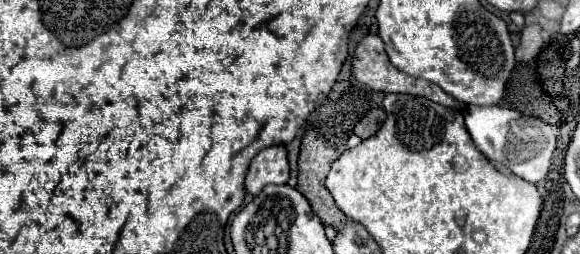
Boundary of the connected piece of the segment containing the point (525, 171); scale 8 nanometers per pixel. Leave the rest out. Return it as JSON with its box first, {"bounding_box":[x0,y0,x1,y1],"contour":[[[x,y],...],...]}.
{"bounding_box":[464,105,556,183],"contour":[[[470,105],[464,113],[466,129],[474,139],[476,147],[484,151],[490,161],[506,165],[514,175],[538,183],[546,177],[552,165],[552,153],[556,149],[556,128],[532,116],[522,115],[507,106],[480,107]]]}

